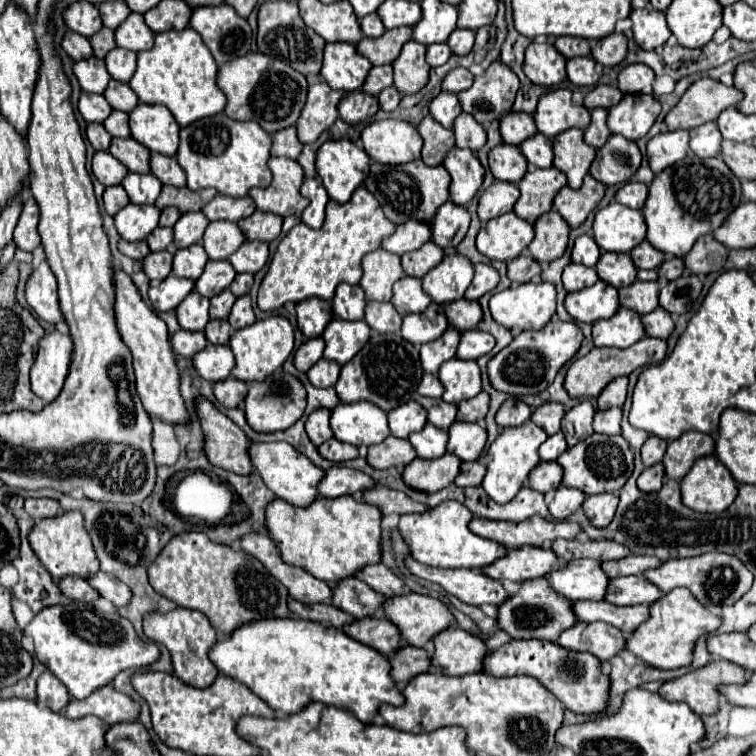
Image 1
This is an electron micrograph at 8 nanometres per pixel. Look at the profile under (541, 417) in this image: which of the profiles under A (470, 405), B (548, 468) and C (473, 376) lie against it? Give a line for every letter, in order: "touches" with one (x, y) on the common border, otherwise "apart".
A: apart
B: apart
C: apart

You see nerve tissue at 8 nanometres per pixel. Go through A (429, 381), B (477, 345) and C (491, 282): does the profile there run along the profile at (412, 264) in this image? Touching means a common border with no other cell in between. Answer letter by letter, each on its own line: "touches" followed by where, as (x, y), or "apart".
A: apart
B: apart
C: apart

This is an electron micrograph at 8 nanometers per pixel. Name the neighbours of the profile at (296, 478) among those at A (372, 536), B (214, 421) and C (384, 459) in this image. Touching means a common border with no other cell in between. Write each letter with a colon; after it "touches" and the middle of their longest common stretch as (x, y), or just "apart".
A: touches (296, 505)
B: touches (249, 456)
C: apart

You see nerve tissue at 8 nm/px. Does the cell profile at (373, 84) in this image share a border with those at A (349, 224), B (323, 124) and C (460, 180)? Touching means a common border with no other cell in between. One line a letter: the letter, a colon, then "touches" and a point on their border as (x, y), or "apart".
A: apart
B: apart
C: apart

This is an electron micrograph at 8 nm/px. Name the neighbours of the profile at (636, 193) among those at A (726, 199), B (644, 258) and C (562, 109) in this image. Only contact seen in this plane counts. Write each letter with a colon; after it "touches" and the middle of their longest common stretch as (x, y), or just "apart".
A: touches (647, 198)
B: apart
C: apart

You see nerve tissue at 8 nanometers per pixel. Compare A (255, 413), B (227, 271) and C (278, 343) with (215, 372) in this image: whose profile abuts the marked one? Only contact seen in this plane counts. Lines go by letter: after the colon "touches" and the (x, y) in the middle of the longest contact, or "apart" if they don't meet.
A: apart
B: apart
C: touches (234, 358)

